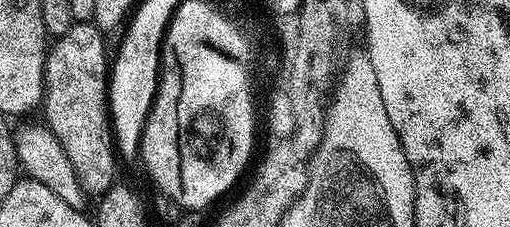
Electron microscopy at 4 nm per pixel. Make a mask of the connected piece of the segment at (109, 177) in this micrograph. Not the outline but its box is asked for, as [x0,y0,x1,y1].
[43,22,118,196]

